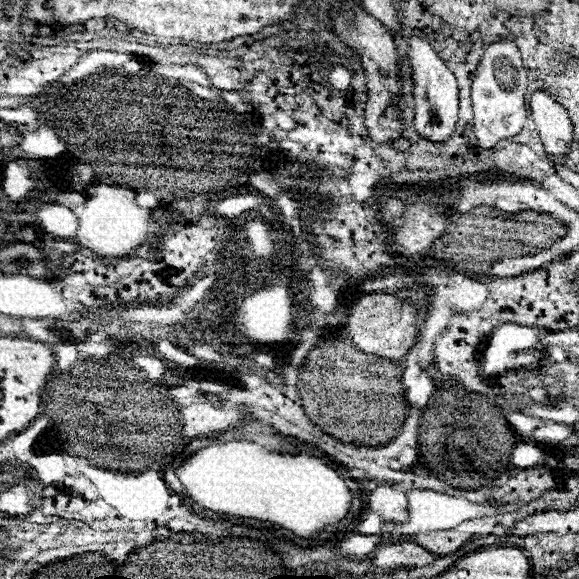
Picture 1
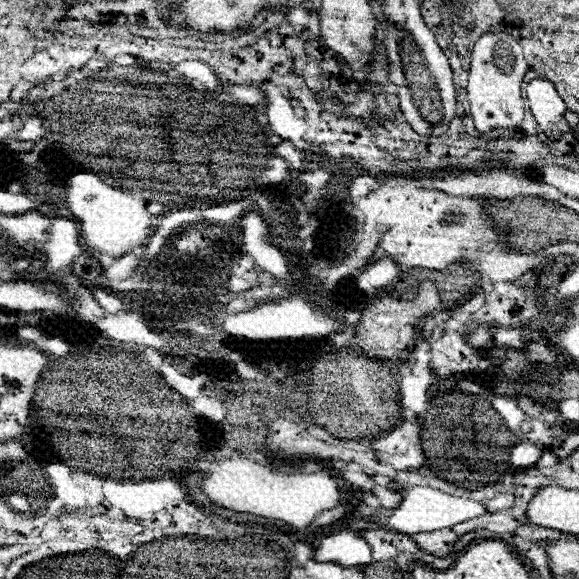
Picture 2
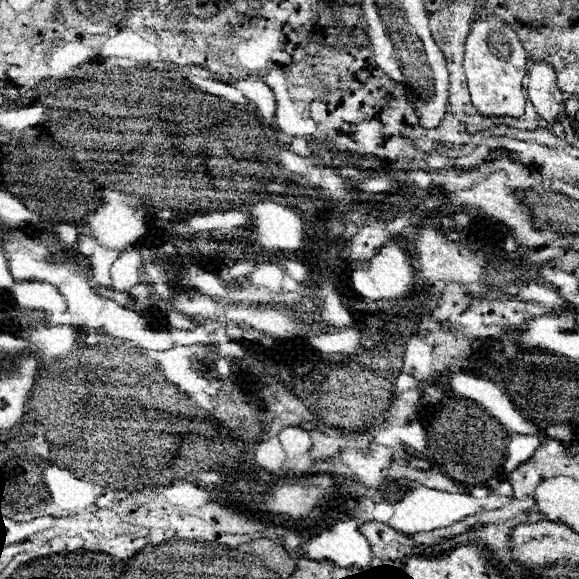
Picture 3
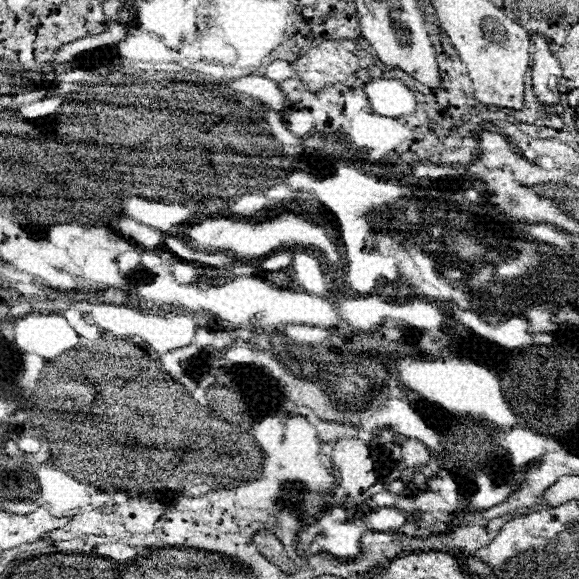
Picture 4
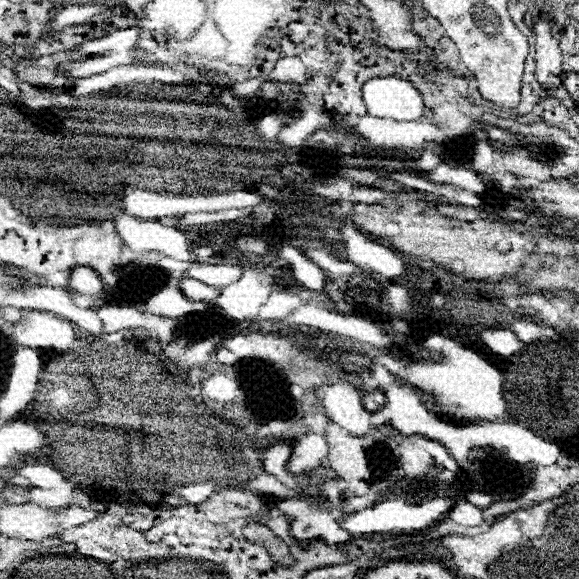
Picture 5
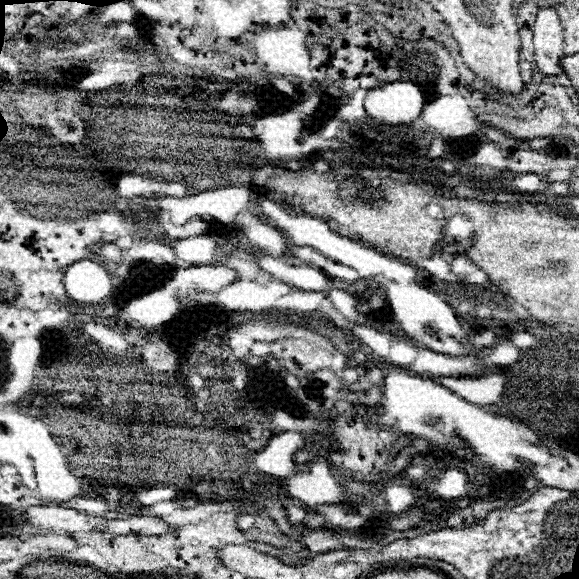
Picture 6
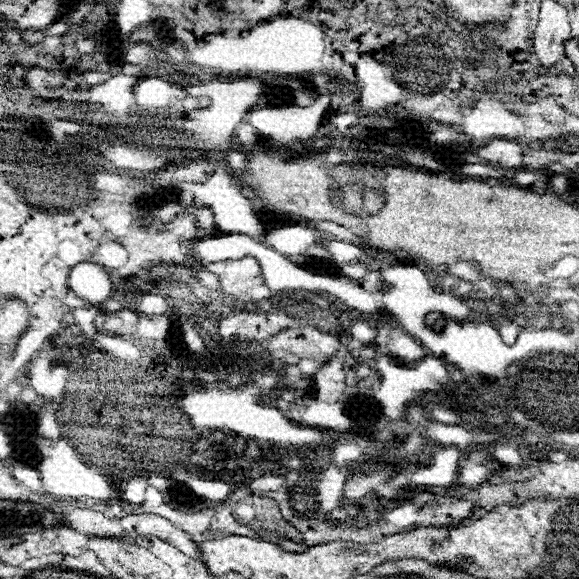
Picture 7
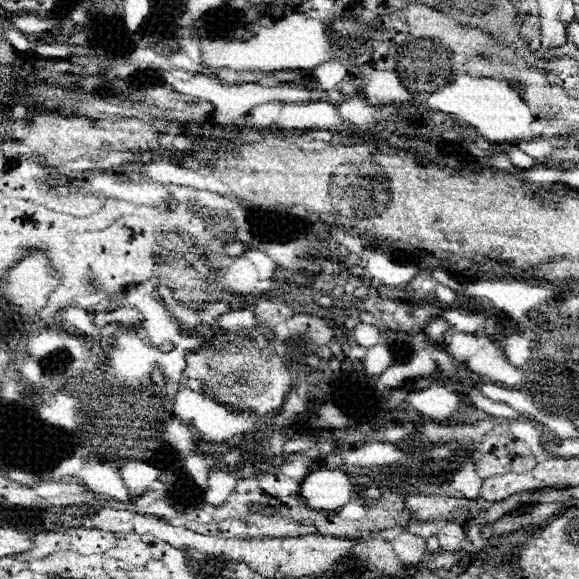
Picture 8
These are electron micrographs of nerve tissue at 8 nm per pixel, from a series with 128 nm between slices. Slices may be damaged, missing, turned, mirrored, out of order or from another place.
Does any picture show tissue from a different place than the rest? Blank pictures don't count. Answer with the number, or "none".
none

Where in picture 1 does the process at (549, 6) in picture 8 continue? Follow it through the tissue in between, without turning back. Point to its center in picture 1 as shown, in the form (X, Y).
(552, 119)

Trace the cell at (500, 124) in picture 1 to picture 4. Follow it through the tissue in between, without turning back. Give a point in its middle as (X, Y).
(496, 49)

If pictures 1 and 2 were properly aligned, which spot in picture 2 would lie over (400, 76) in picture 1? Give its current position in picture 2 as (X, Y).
(400, 76)

